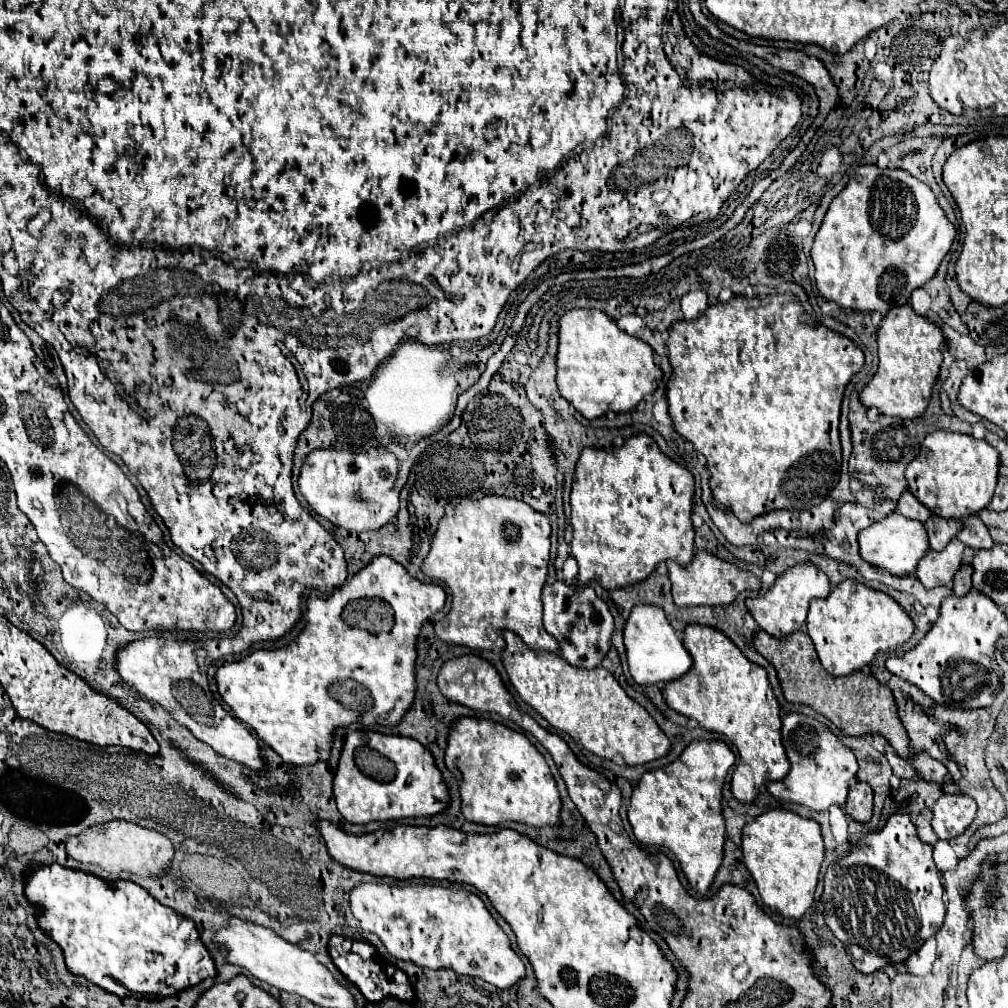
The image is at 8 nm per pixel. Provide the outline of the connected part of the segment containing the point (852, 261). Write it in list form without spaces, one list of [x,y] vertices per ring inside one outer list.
[[[860,166],[860,168],[856,168],[856,174],[854,174],[854,178],[850,178],[846,188],[832,200],[832,204],[830,204],[826,216],[824,216],[824,222],[822,222],[822,226],[820,226],[818,234],[816,234],[816,240],[814,240],[814,246],[812,246],[812,260],[814,260],[814,266],[816,266],[818,292],[824,296],[824,300],[836,302],[840,308],[852,308],[852,310],[860,310],[860,312],[878,310],[880,314],[886,314],[894,306],[908,304],[910,292],[914,288],[920,288],[922,284],[926,284],[936,274],[942,258],[948,254],[948,250],[952,246],[954,236],[956,236],[956,230],[954,230],[952,222],[944,216],[944,212],[938,206],[932,190],[924,182],[916,180],[910,174],[872,174],[872,166]]]

